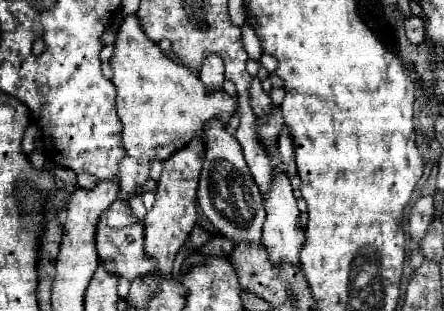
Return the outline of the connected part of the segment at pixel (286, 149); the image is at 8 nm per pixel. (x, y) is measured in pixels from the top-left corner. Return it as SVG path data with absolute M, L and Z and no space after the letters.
M283 129L279 135L279 153L289 165L289 177L293 177L293 137L289 137L289 129Z

